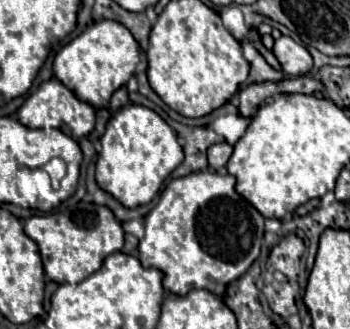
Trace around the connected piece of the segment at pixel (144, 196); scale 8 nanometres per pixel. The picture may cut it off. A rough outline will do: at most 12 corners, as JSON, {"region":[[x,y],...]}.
{"region":[[129,103],[107,123],[95,179],[147,205],[181,163],[175,131]]}

